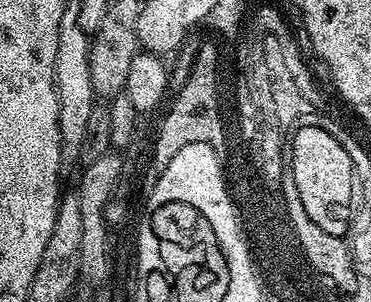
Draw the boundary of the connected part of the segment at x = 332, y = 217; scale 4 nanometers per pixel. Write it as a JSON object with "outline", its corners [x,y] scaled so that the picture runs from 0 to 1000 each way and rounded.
{"outline":[[[817,424],[790,454],[779,520],[782,606],[801,623],[822,709],[884,775],[938,778],[949,586],[941,510],[895,444],[860,424]]]}

